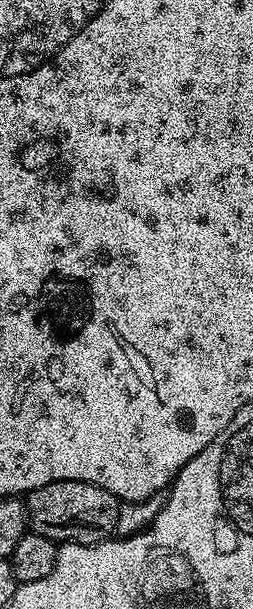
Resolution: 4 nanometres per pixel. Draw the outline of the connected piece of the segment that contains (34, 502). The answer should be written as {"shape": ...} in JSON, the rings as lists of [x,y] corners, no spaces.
{"shape":[[[74,480],[51,482],[27,494],[28,525],[31,533],[46,536],[51,542],[81,542],[91,546],[93,542],[111,539],[116,534],[120,503],[119,498],[106,492],[106,488],[98,488],[98,484]]]}

